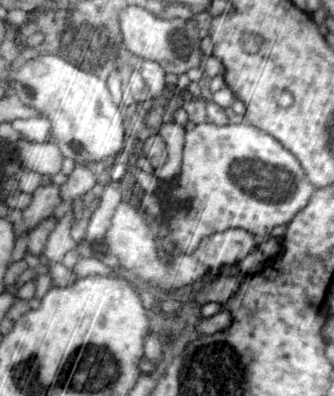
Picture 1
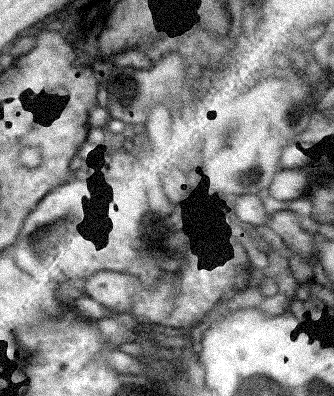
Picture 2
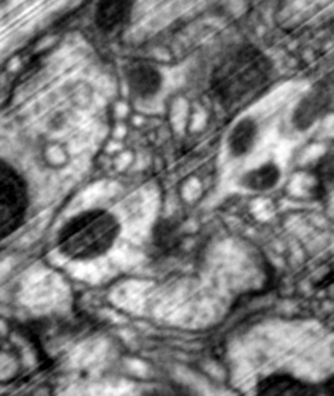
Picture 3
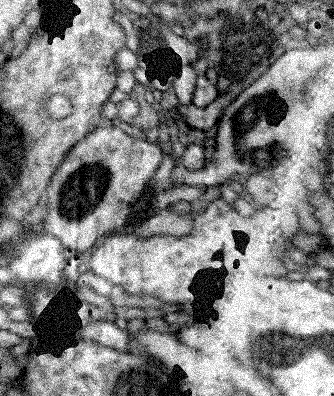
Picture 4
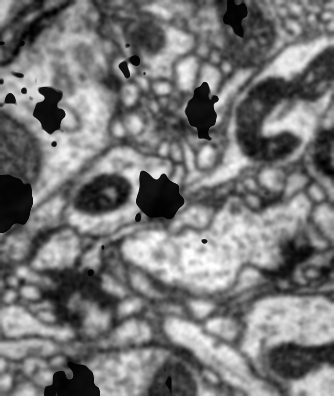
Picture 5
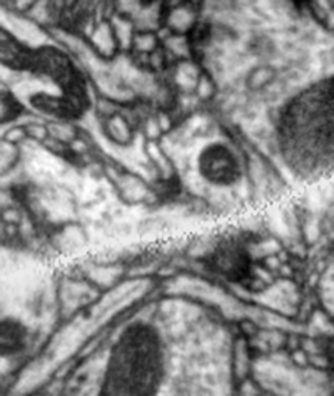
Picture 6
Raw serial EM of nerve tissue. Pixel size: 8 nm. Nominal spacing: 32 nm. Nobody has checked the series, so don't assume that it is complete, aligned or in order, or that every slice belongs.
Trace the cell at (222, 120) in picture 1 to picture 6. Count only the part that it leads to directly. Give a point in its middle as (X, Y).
(184, 76)

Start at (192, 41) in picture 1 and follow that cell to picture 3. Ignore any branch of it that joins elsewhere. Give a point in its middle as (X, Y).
(154, 85)

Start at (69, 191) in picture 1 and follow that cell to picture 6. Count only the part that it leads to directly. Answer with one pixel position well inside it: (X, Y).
(60, 133)

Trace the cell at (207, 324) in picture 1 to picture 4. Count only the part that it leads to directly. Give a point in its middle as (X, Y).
(107, 333)

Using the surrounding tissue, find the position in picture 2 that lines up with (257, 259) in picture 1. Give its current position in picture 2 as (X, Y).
(82, 303)

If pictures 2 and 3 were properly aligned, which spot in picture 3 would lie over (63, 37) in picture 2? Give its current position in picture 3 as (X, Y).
(83, 33)

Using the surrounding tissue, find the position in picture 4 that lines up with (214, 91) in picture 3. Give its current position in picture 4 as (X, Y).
(222, 73)

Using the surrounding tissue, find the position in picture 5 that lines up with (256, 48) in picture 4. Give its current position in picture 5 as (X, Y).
(257, 37)

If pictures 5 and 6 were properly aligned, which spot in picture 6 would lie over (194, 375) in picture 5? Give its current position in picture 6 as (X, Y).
(111, 338)

